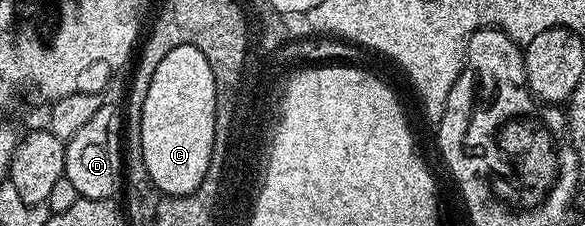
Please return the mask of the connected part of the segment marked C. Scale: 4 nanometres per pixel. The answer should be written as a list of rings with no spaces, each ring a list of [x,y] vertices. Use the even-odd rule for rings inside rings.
[[[186,45],[173,47],[173,49],[168,52],[168,55],[165,55],[164,59],[160,61],[160,65],[156,67],[156,73],[152,75],[151,82],[148,83],[148,99],[144,99],[143,119],[140,123],[140,143],[142,144],[142,160],[140,165],[141,168],[146,168],[146,173],[150,176],[151,183],[159,189],[159,194],[165,195],[167,198],[186,196],[190,192],[196,191],[196,189],[201,186],[201,181],[205,177],[205,172],[208,171],[209,161],[212,159],[215,123],[216,83],[214,82],[212,68],[210,68],[208,60],[206,60],[203,52],[198,50],[196,46]]]

